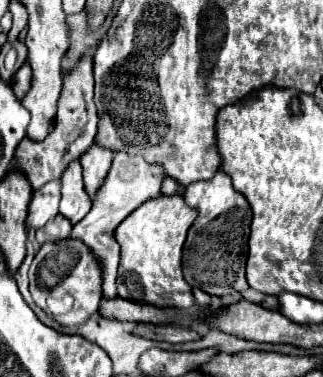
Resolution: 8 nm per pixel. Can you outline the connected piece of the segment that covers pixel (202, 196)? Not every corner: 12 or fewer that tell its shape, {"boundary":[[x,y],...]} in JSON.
{"boundary":[[222,170],[188,184],[198,210],[184,278],[210,296],[248,290],[252,210]]}

